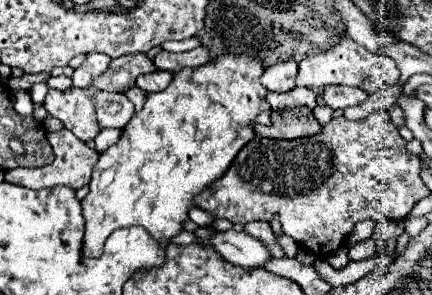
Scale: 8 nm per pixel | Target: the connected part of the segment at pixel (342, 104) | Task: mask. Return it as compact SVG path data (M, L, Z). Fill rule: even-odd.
M326 86L324 88L324 102L336 110L336 108L348 108L348 106L356 106L360 102L364 102L368 98L366 92L362 92L360 88L342 88L342 86Z

